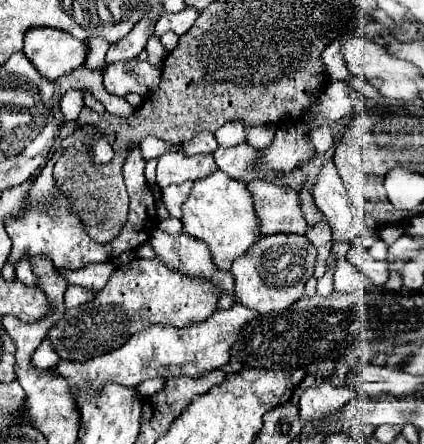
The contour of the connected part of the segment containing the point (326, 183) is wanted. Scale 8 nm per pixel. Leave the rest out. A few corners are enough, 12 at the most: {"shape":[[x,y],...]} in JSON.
{"shape":[[333,161],[313,187],[333,241],[353,241],[367,229],[365,213],[349,201]]}

